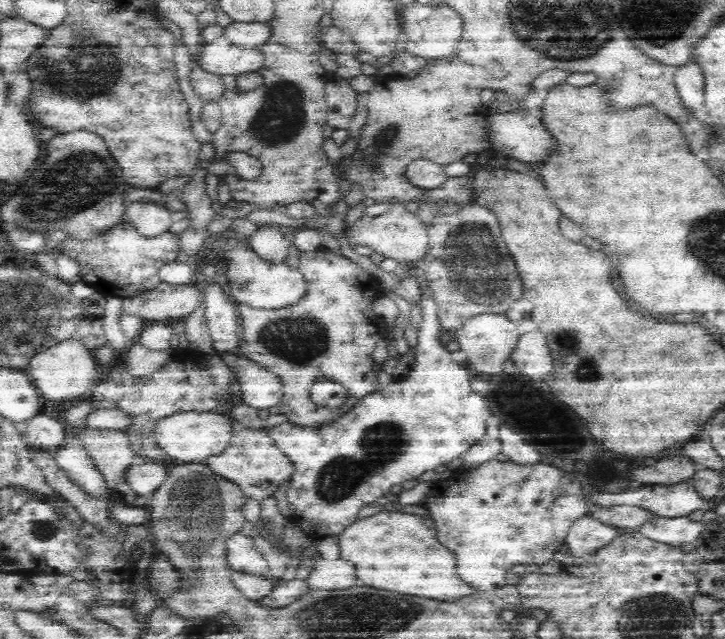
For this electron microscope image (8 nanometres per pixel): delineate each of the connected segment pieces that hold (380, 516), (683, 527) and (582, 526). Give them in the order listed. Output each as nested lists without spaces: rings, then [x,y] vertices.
[[[382,510],[353,520],[336,535],[340,559],[354,564],[356,580],[364,586],[438,600],[470,596],[454,572],[454,556],[434,540],[429,520],[400,510]]]
[[[650,517],[648,521],[640,524],[637,530],[652,540],[680,547],[683,542],[694,543],[703,526],[702,520],[692,521],[687,517],[676,519]]]
[[[589,516],[576,519],[565,536],[566,546],[574,560],[578,557],[597,552],[599,548],[610,544],[618,536],[616,527],[605,525]]]

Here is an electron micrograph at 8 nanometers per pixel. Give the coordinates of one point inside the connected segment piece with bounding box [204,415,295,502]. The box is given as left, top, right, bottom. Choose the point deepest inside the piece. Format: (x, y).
(252, 460)

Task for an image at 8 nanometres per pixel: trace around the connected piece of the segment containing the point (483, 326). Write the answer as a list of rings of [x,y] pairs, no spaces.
[[[488,313],[468,320],[462,329],[453,333],[453,339],[457,341],[459,348],[466,354],[466,360],[470,362],[474,372],[498,376],[498,374],[504,373],[504,365],[511,359],[512,352],[518,344],[520,334],[518,334],[516,324],[506,315],[500,316],[500,313]]]

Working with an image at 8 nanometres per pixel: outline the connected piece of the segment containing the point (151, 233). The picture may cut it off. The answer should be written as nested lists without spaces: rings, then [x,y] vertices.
[[[136,201],[126,205],[123,221],[132,224],[145,237],[152,238],[172,226],[171,211],[155,202]]]

